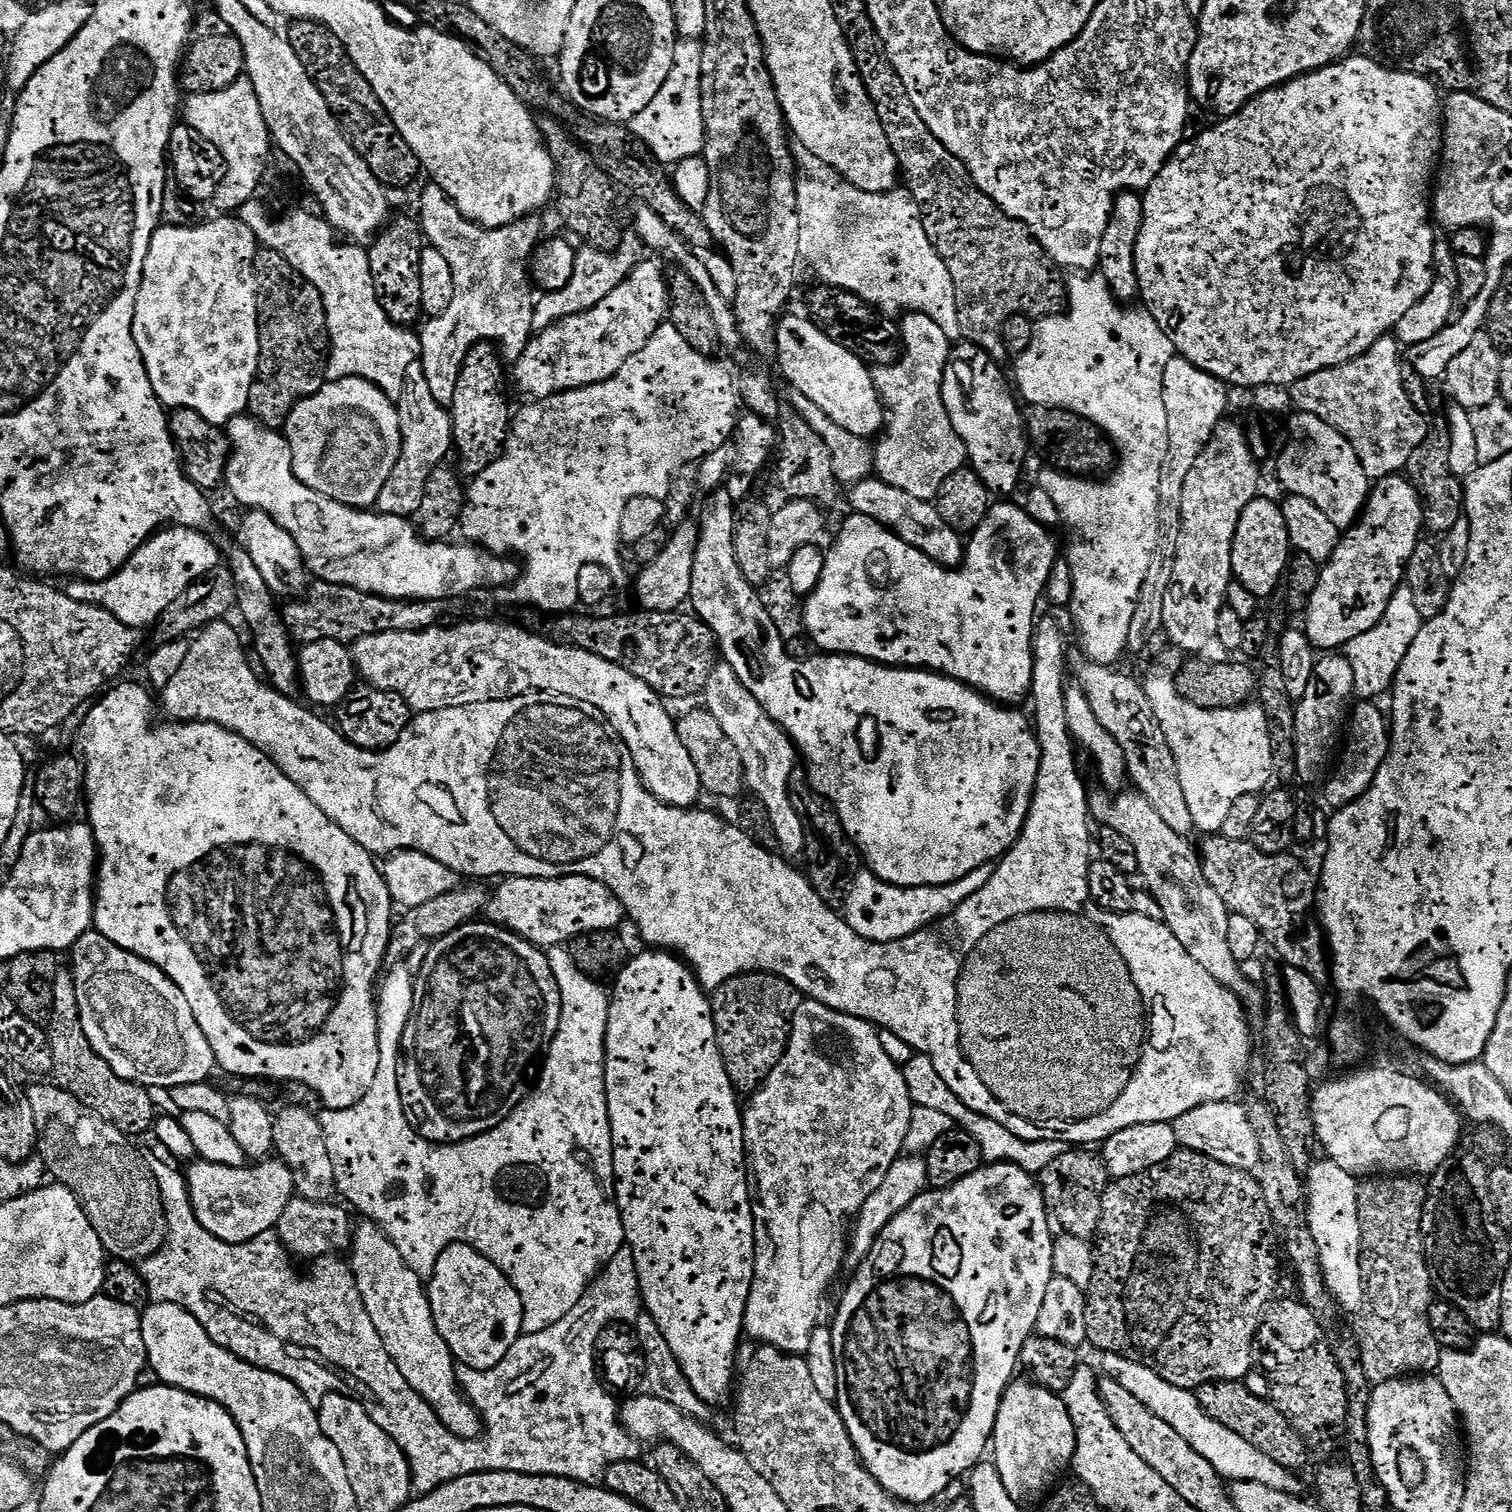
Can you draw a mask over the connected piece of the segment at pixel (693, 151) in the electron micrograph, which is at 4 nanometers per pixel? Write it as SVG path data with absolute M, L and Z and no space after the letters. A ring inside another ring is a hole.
M677 41L669 76L650 106L628 124L640 143L657 161L675 166L690 157L703 153L707 137L701 104L701 54L703 45L698 42Z

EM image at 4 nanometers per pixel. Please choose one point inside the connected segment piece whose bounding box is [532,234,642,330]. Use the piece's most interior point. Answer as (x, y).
(595, 274)

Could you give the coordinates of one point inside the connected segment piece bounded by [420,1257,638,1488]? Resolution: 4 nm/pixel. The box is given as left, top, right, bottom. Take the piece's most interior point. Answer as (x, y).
(546, 1413)

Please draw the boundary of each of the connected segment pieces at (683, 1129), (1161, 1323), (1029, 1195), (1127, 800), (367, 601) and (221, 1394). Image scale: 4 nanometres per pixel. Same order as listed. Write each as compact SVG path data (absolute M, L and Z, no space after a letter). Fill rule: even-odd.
M644 950L641 956L633 955L620 975L615 977L616 989L611 989L608 1005L608 1029L604 1043L604 1081L608 1099L608 1117L612 1127L612 1153L614 1154L614 1174L616 1175L616 1205L622 1218L624 1239L633 1248L636 1269L634 1276L638 1281L638 1292L643 1307L654 1318L658 1330L666 1338L674 1358L682 1366L686 1378L694 1390L703 1393L704 1383L712 1376L708 1364L716 1364L716 1376L728 1380L732 1376L732 1359L736 1356L736 1347L744 1332L746 1302L756 1273L756 1219L752 1217L754 1203L750 1191L750 1169L746 1163L744 1150L744 1117L742 1104L736 1101L736 1092L732 1089L733 1077L728 1075L720 1047L716 1041L716 1023L712 1020L712 1002L700 987L695 972L679 955L668 950Z
M1178 1150L1169 1160L1162 1162L1158 1166L1154 1166L1150 1170L1146 1170L1142 1174L1134 1174L1130 1178L1122 1178L1121 1180L1112 1180L1104 1190L1104 1204L1100 1207L1100 1223L1098 1225L1098 1235L1094 1240L1094 1251L1096 1253L1096 1265L1094 1266L1094 1278L1092 1284L1086 1289L1086 1303L1088 1305L1088 1313L1086 1314L1086 1326L1088 1327L1089 1345L1093 1344L1096 1348L1101 1348L1104 1352L1113 1352L1116 1358L1120 1360L1133 1360L1142 1366L1146 1366L1150 1370L1154 1370L1162 1378L1166 1378L1166 1382L1170 1382L1179 1388L1187 1388L1189 1390L1197 1390L1204 1383L1212 1383L1215 1380L1237 1380L1243 1381L1247 1372L1251 1370L1252 1364L1254 1368L1254 1345L1256 1335L1260 1328L1262 1317L1266 1309L1269 1307L1270 1301L1273 1299L1272 1291L1276 1288L1276 1279L1280 1276L1280 1260L1276 1257L1276 1248L1278 1252L1278 1236L1275 1231L1268 1232L1270 1229L1270 1217L1267 1210L1266 1198L1263 1196L1263 1190L1259 1179L1255 1175L1243 1172L1237 1168L1226 1166L1222 1162L1218 1162L1209 1156L1203 1156L1197 1152L1189 1152L1187 1150Z
M999 1163L979 1168L949 1188L925 1190L880 1231L867 1258L855 1269L853 1276L856 1277L849 1282L848 1289L840 1300L836 1321L832 1324L832 1356L836 1359L834 1403L840 1409L840 1417L844 1419L846 1430L864 1467L897 1500L917 1506L930 1503L935 1496L942 1495L951 1486L952 1480L971 1473L989 1451L994 1422L998 1418L998 1406L1008 1385L1017 1375L1016 1368L1018 1369L1023 1344L1036 1332L1038 1310L1042 1310L1042 1298L1046 1298L1046 1290L1054 1275L1054 1232L1050 1227L1048 1209L1044 1206L1044 1193L1041 1185L1036 1185L1036 1182L1038 1180L1035 1175L1017 1165Z
M1139 790L1122 793L1113 804L1106 793L1093 791L1090 796L1090 816L1097 825L1118 830L1118 834L1122 834L1122 838L1126 838L1126 842L1130 842L1130 846L1134 846L1134 854L1138 858L1140 867L1139 879L1144 879L1145 886L1152 891L1151 899L1162 917L1164 925L1172 932L1174 938L1178 938L1178 942L1182 942L1182 950L1186 950L1186 954L1190 954L1190 958L1194 958L1194 962L1198 962L1198 966L1202 966L1202 970L1206 970L1206 974L1210 974L1210 978L1214 978L1222 986L1230 989L1244 1005L1245 1013L1253 1021L1263 1021L1265 1019L1265 989L1259 983L1258 985L1251 984L1244 977L1243 970L1240 969L1243 968L1241 961L1236 960L1234 954L1230 954L1230 938L1228 937L1230 913L1228 907L1222 902L1222 898L1218 898L1218 890L1214 890L1214 886L1210 886L1204 873L1204 866L1200 863L1197 849L1194 844L1191 844L1193 841L1187 836L1174 834L1174 830L1170 830L1170 826L1166 826L1166 822L1162 822L1158 810L1154 810L1154 806L1150 806L1148 799Z
M320 582L315 586L317 588L313 587L303 598L285 603L288 605L283 605L282 608L282 619L288 627L288 634L300 646L316 644L320 640L355 642L363 636L373 636L379 632L423 630L443 621L440 619L443 618L449 604L447 599L430 600L427 603L388 600L384 596L372 596L369 592L347 588L341 584Z
M155 1302L147 1306L148 1309L140 1312L142 1342L146 1342L149 1358L154 1357L154 1367L161 1385L205 1396L207 1400L218 1402L225 1408L230 1398L242 1392L242 1382L254 1382L254 1376L262 1374L262 1368L238 1358L230 1350L220 1348L218 1342L196 1340L196 1332L198 1336L204 1331L202 1322L198 1322L198 1318L194 1318L194 1314L182 1306Z

